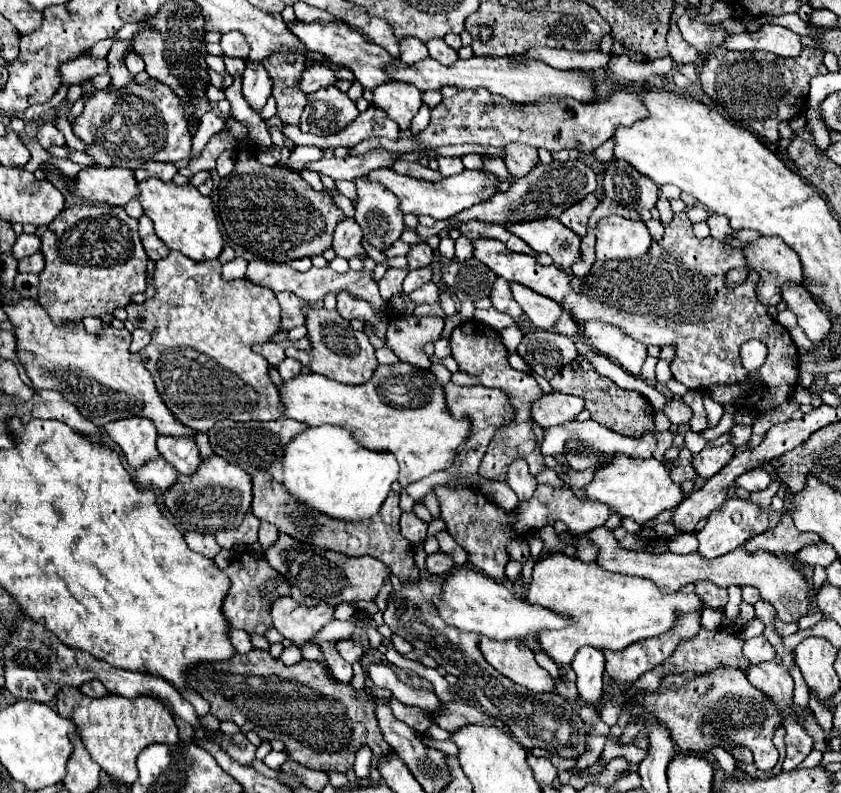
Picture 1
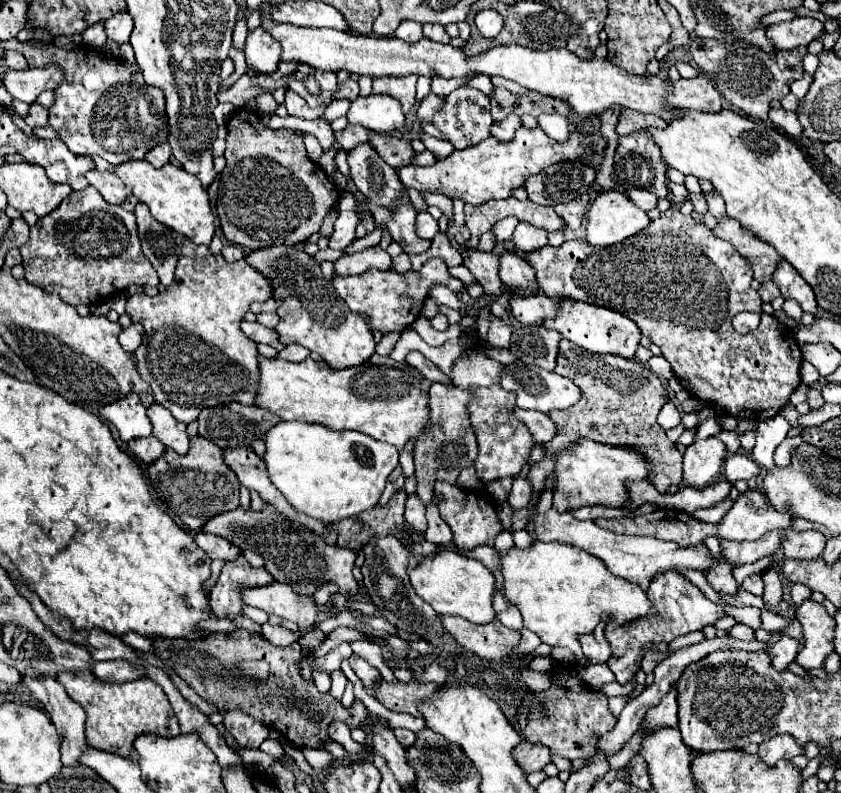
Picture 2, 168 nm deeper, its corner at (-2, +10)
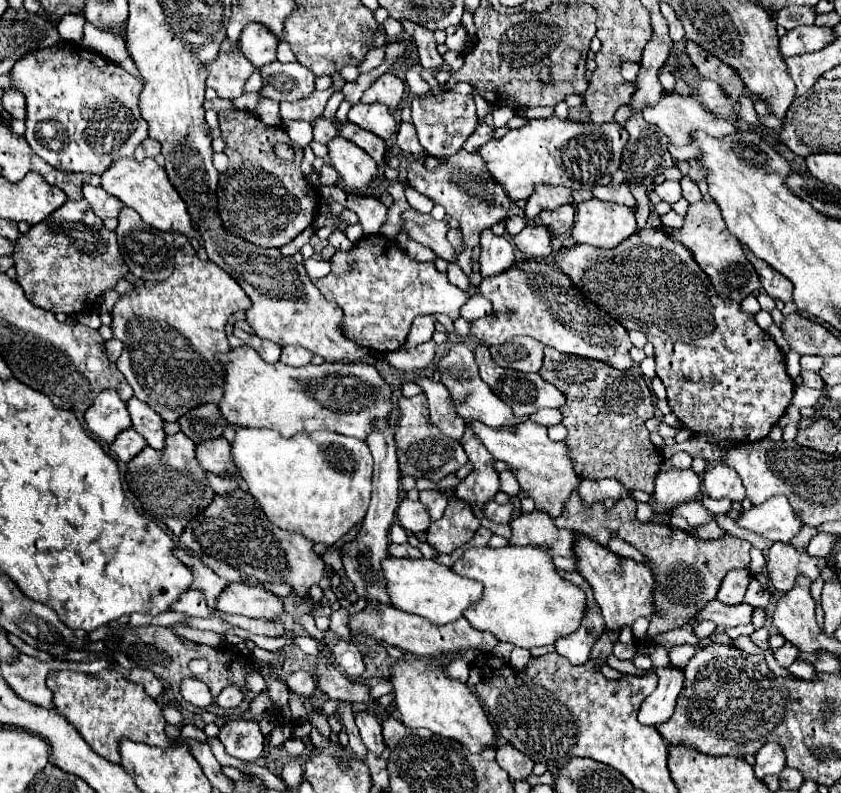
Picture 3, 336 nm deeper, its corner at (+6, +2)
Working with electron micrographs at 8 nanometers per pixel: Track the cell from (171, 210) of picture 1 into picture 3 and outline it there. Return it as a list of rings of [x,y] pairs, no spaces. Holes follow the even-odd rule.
[[[118,159],[102,173],[102,189],[108,191],[110,195],[118,197],[124,205],[132,207],[138,211],[144,223],[158,231],[168,231],[168,233],[180,233],[186,237],[194,237],[196,229],[192,225],[192,217],[186,209],[186,203],[170,185],[170,179],[166,177],[164,167],[160,167],[154,159],[146,159],[138,163],[136,159]]]

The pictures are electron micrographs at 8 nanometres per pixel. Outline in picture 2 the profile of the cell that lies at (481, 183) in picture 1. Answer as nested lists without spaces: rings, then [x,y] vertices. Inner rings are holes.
[[[520,127],[514,139],[510,141],[496,141],[494,137],[488,137],[486,141],[480,141],[474,147],[466,147],[462,151],[454,151],[446,159],[438,159],[434,165],[428,167],[416,167],[416,165],[404,165],[398,169],[400,181],[404,187],[414,187],[420,193],[432,191],[432,193],[442,193],[448,195],[450,199],[458,197],[464,203],[472,205],[482,205],[490,199],[506,199],[512,195],[516,187],[524,187],[526,179],[532,175],[538,175],[542,169],[554,163],[562,161],[580,161],[594,171],[600,169],[602,159],[604,159],[604,149],[606,149],[606,137],[600,133],[582,133],[582,131],[572,131],[566,141],[554,141],[550,139],[540,127],[536,129],[526,129]]]

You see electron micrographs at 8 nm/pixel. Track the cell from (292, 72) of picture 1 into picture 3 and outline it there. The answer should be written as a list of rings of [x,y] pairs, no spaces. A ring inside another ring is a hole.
[[[336,89],[315,90],[312,99],[304,99],[304,103],[280,103],[282,121],[304,119],[308,123],[314,123],[318,117],[322,117],[322,111],[324,111],[332,93],[336,93]]]

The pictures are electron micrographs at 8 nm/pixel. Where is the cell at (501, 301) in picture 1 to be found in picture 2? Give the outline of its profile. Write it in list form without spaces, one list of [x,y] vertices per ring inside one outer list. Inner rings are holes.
[[[448,235],[448,241],[450,245],[464,257],[464,267],[468,267],[468,271],[476,277],[476,281],[484,287],[484,295],[486,299],[492,299],[492,297],[498,297],[498,295],[504,295],[502,293],[502,281],[498,277],[498,255],[494,253],[484,253],[484,251],[478,251],[478,249],[466,249],[464,245],[460,245],[456,241],[454,235]]]

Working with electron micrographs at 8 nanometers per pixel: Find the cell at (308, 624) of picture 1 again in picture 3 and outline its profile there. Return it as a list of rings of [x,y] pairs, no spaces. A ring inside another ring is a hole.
[[[232,583],[218,597],[216,609],[252,619],[278,619],[284,613],[284,603],[278,595],[266,591],[264,587]]]

